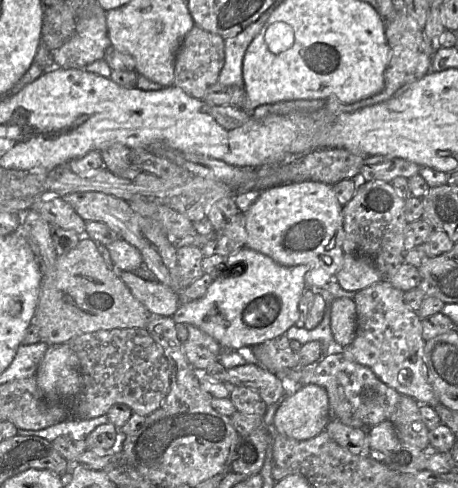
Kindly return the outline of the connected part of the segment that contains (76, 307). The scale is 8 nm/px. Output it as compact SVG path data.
M83 236L73 250L57 257L51 276L43 276L39 302L31 323L39 328L41 342L60 345L75 337L100 330L146 328L150 316L151 313L131 293L124 281L107 266L99 251L99 244L88 236Z

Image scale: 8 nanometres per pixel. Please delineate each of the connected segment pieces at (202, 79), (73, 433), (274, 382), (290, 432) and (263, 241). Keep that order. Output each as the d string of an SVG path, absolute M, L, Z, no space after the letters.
M194 25L176 53L174 85L193 98L203 99L207 90L218 83L224 63L224 38Z
M107 414L88 420L68 419L41 430L18 429L17 434L23 436L38 436L51 442L65 435L75 439L85 439L95 428L106 423L109 423Z
M253 362L228 369L224 383L255 390L267 405L286 395L281 379Z
M309 384L282 401L274 415L273 428L286 437L307 440L325 431L329 420L327 391Z
M303 181L298 183L285 183L268 188L260 193L258 199L249 207L244 215L245 228L247 232L246 246L248 248L269 256L275 262L283 266L307 265L309 268L305 273L305 283L307 288L310 288L315 294L321 292L321 290L323 290L331 280L335 280L336 273L343 262L343 242L345 239L345 231L343 227L343 206L336 198L333 185L320 181Z

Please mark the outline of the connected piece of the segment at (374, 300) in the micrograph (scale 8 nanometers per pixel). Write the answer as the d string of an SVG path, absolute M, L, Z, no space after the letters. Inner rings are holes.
M388 280L357 291L354 296L357 311L355 338L344 347L343 354L370 368L382 382L401 395L412 397L420 405L435 407L441 403L428 380L421 319L418 312L404 303L404 293Z

